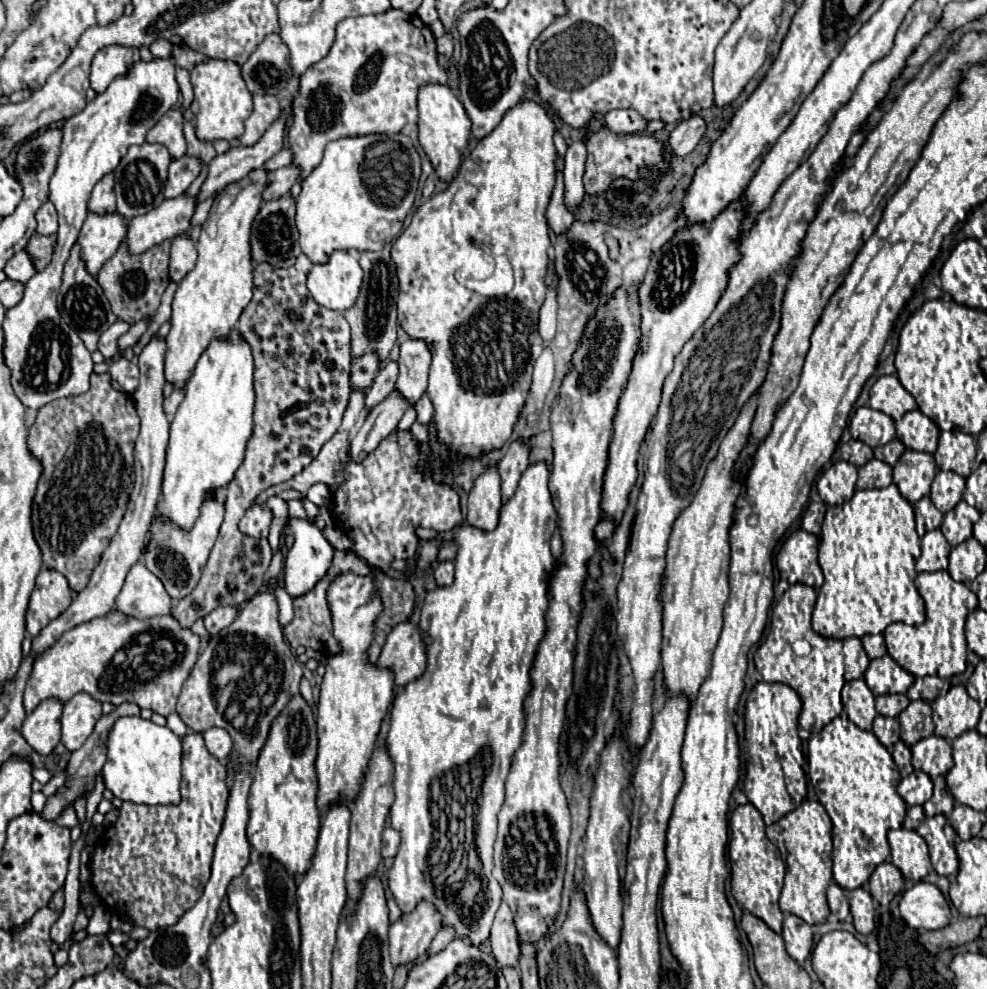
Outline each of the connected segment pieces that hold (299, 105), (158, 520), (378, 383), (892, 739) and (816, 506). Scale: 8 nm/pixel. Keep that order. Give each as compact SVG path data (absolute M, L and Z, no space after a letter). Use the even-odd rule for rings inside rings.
M387 10L375 16L355 16L339 22L337 38L329 54L307 68L301 76L301 88L293 100L293 126L289 128L289 142L295 154L293 164L303 170L305 178L319 166L323 150L329 142L345 136L367 134L397 134L407 124L417 124L417 94L423 84L445 84L447 72L437 62L435 36L417 14L403 10Z
M209 494L201 504L201 514L191 530L181 530L177 524L173 524L165 516L155 516L153 524L149 528L149 540L143 548L141 562L163 582L167 594L175 600L185 598L193 592L201 578L201 570L207 562L207 556L215 544L219 526L223 522L223 502L217 500L213 494Z
M387 360L383 364L383 368L379 370L377 378L373 380L373 386L367 392L367 408L373 408L375 404L379 404L379 400L383 400L383 396L387 396L387 392L391 392L391 388L395 388L397 374L399 374L397 362Z
M879 714L879 716L873 720L873 732L875 732L875 736L881 740L881 744L883 744L887 750L891 750L893 744L899 740L899 720Z
M811 502L803 514L803 528L807 532L818 535L826 513L827 506L823 502Z

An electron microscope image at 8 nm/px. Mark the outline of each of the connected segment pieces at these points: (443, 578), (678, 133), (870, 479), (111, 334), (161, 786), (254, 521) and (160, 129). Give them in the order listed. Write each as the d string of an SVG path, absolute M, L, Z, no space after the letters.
M451 560L447 562L441 562L435 570L435 580L437 580L437 586L447 586L447 584L453 584L453 572L455 572L455 566Z
M691 116L689 120L679 122L667 140L669 154L687 156L697 146L703 134L705 134L705 120L701 116Z
M869 460L859 468L857 488L885 488L891 484L891 466L883 460Z
M117 320L107 332L101 334L99 338L99 350L105 358L113 358L117 354L117 340L119 336L123 336L131 326L129 324L123 324L121 320Z
M123 716L115 720L105 746L107 762L101 768L101 778L115 798L151 806L179 804L181 738L177 738L167 726L157 726L141 716Z
M255 504L255 506L251 506L251 508L245 512L245 516L241 518L239 530L241 530L243 534L247 534L247 536L253 536L253 538L267 538L271 520L273 520L273 512L271 512L267 506Z
M183 108L169 110L157 124L147 132L147 142L157 142L167 146L173 158L185 154L185 136L183 136Z

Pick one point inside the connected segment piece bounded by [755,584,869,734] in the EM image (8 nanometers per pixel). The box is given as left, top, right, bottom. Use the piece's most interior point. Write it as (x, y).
(818, 677)

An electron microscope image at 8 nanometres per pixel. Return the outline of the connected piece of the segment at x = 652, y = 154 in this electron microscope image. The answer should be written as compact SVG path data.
M603 128L589 138L587 152L589 152L589 156L587 156L587 164L585 164L585 176L583 176L587 194L605 192L607 184L611 184L611 180L615 180L615 176L627 176L631 180L637 180L641 176L639 168L643 164L657 168L661 172L667 170L661 142L649 134L613 134L607 128Z

